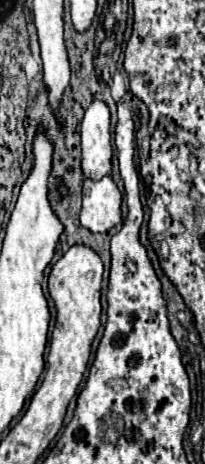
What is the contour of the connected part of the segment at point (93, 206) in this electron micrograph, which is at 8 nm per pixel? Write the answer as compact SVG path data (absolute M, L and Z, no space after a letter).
M102 177L98 181L86 179L82 187L82 211L80 211L80 223L92 231L92 233L108 233L112 227L116 227L122 221L122 195L112 181L112 177Z

